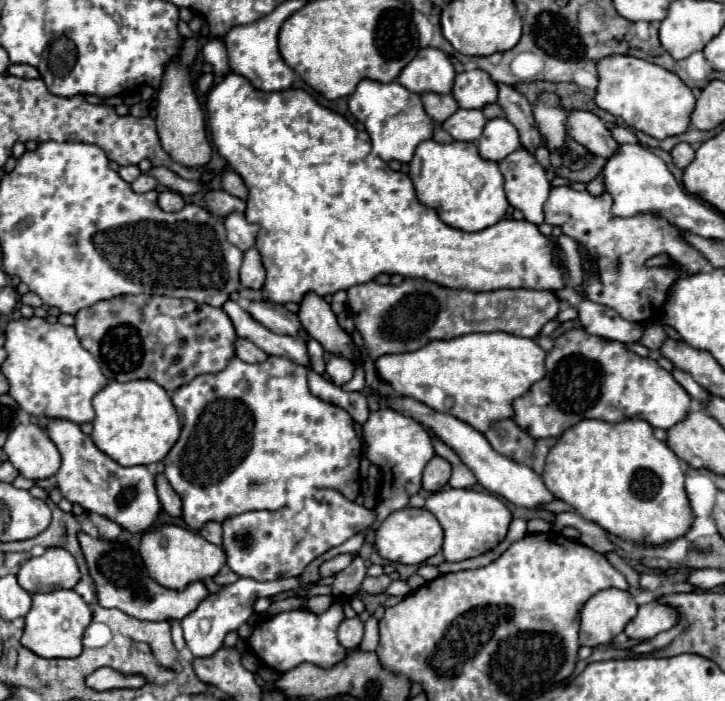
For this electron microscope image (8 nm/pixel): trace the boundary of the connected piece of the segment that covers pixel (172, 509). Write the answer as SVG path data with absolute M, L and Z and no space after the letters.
M157 474L155 476L155 486L157 486L157 496L161 500L163 510L169 516L181 516L181 498L179 494L169 486L165 474Z

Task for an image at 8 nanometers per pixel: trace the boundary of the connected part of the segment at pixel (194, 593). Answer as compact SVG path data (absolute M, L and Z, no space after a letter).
M79 532L77 538L87 560L89 574L95 582L99 604L103 608L117 608L137 620L181 620L185 614L197 608L197 602L201 602L201 598L209 596L209 590L201 582L191 582L183 590L171 590L153 582L153 578L147 576L139 554L133 550L133 544L127 540L103 540L93 538L85 532Z

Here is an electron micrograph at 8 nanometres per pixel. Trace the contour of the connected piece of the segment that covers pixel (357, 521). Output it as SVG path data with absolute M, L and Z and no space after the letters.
M309 488L301 500L299 514L299 524L295 506L283 506L273 512L251 510L227 518L223 522L223 550L227 554L227 566L237 576L255 578L259 582L299 576L315 558L343 544L375 520L373 510L347 500L333 488Z

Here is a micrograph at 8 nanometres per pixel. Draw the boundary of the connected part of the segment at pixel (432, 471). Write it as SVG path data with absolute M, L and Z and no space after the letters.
M433 456L423 472L423 488L429 492L437 492L443 486L447 486L449 478L451 478L451 464L441 456Z

